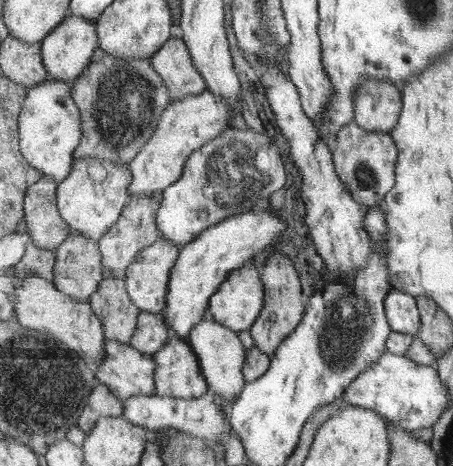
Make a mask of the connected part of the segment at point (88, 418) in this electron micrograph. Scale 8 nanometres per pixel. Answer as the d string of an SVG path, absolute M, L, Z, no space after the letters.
M97 383L89 397L88 405L78 421L78 427L85 434L89 434L95 429L97 422L101 418L123 416L125 411L124 404L125 402L117 398L107 385Z

